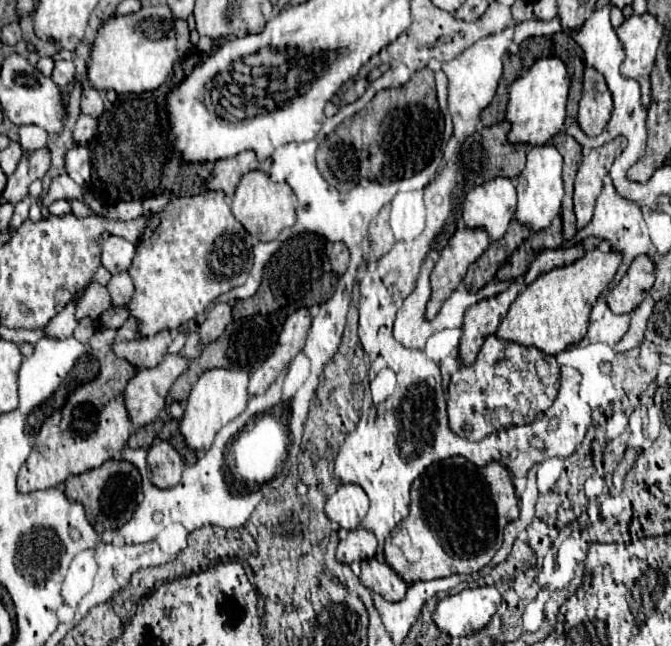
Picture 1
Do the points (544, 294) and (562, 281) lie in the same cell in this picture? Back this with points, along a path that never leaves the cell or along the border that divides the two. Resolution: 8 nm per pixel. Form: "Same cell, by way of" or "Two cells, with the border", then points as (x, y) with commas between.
Same cell, by way of (553, 286)

